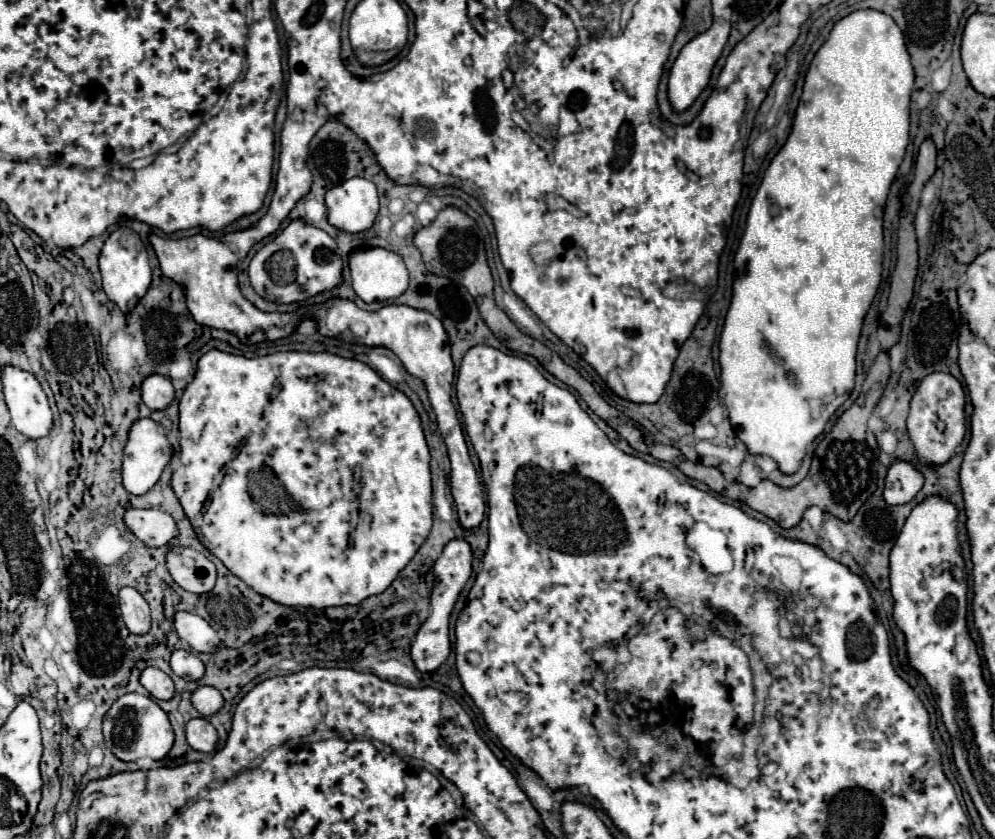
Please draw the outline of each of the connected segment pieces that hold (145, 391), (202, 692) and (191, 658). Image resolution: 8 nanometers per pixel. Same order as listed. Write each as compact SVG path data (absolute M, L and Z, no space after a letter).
M159 374L145 378L145 382L141 386L141 394L143 394L143 402L147 404L149 410L165 410L175 398L171 380L165 376L159 376Z
M211 686L197 688L193 692L191 702L201 712L201 716L205 716L205 718L217 714L223 708L223 696L221 696L221 692L215 690L215 688L211 688Z
M175 650L171 656L171 668L177 676L185 680L199 680L205 674L205 664L187 650Z

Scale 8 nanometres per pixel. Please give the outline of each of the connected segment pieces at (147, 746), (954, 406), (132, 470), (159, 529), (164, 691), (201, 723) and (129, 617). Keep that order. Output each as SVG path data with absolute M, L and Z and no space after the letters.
M123 694L115 700L111 710L105 714L103 736L105 746L125 762L135 762L139 758L163 760L175 742L175 734L167 714L143 694Z
M939 372L937 376L927 376L915 396L911 398L911 412L907 418L907 432L909 440L915 444L915 454L919 462L929 466L941 466L947 460L955 456L955 448L963 442L965 436L965 416L963 416L963 404L965 404L965 392L957 378L951 374Z
M151 418L137 420L129 430L129 440L125 446L125 458L123 458L123 486L129 494L141 496L147 490L155 486L159 480L163 468L169 464L173 456L173 448L167 440L167 436L161 432L161 426L155 424Z
M131 508L125 514L127 528L149 548L167 546L175 536L179 536L179 528L175 520L163 510L137 510Z
M145 668L141 676L141 684L157 700L171 700L175 694L173 680L165 672L159 672L159 668Z
M193 718L187 722L187 742L193 750L213 752L217 746L217 732L205 718Z
M123 588L119 592L119 604L121 604L123 622L127 622L129 632L147 634L151 630L149 604L135 588Z

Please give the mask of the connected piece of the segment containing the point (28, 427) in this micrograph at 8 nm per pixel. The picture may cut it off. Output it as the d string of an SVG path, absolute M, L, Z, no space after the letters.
M3 368L1 380L13 426L29 440L45 438L53 428L53 412L37 378L21 368Z

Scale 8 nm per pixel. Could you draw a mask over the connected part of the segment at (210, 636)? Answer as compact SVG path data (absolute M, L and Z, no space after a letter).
M177 612L175 614L175 628L183 642L187 642L195 652L211 654L219 648L221 640L217 632L211 628L207 620L191 612Z

